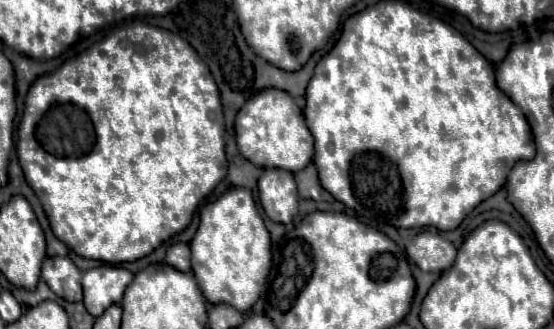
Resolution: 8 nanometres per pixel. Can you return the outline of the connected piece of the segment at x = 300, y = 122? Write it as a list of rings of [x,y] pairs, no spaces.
[[[267,88],[249,98],[237,112],[235,132],[239,152],[255,166],[299,172],[313,160],[313,136],[305,124],[303,112],[283,90]]]

